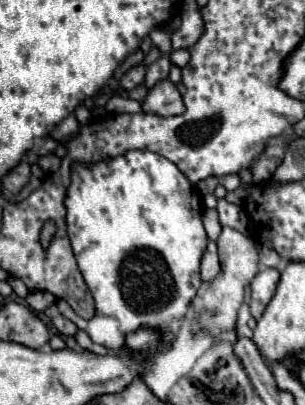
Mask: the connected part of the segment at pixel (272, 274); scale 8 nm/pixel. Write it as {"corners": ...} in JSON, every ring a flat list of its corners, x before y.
{"corners":[[263,269,257,273,257,277,251,283,251,313,255,319,259,319,271,301,275,287,279,283,279,271,277,269]]}

